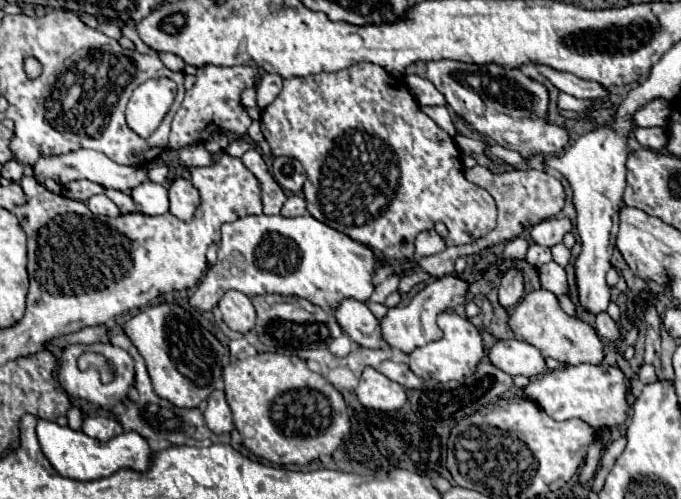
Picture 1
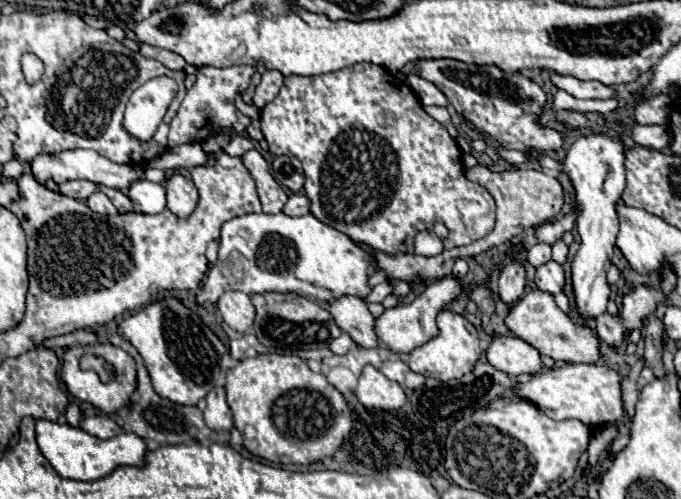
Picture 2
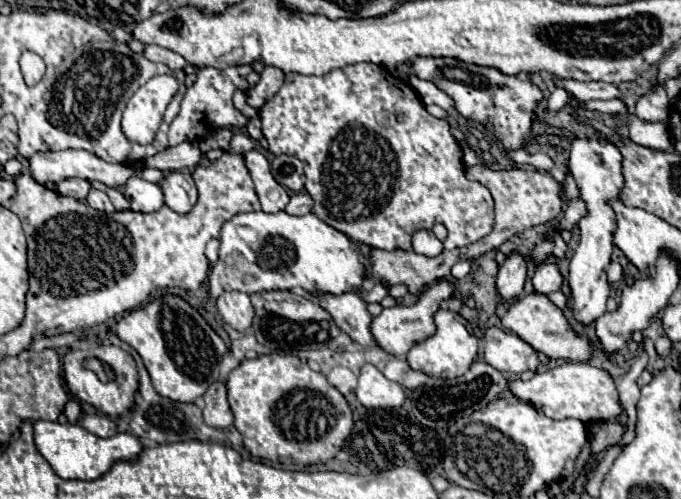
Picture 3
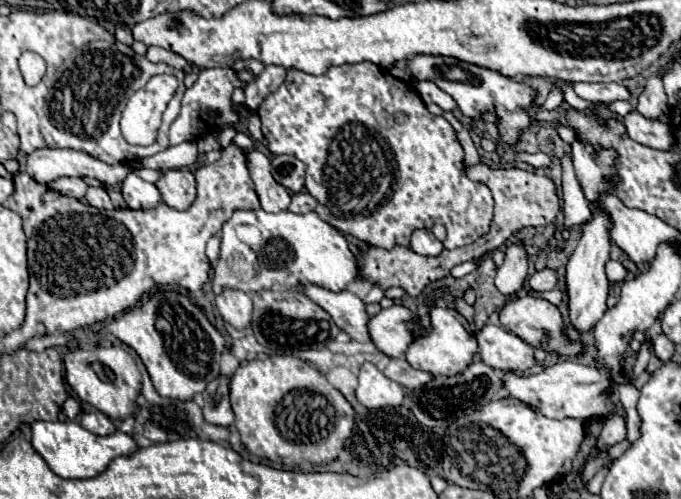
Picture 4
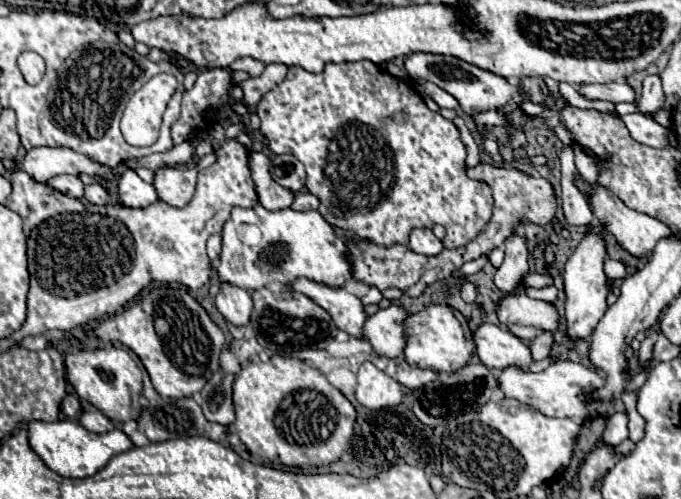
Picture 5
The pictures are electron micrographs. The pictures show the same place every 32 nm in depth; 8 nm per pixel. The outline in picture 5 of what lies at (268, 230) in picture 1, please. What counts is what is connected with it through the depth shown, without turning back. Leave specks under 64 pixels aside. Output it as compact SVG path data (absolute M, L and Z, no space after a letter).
M256 204L254 208L232 208L222 230L218 280L244 290L258 290L270 282L288 284L298 276L304 276L336 288L352 278L352 266L342 258L344 254L344 242L316 210L296 212L284 208L270 212L262 204Z

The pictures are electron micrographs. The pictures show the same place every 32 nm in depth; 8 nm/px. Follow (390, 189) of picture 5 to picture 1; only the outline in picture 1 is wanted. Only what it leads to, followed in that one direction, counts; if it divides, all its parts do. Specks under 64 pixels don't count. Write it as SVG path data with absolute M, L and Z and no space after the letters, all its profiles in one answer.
M354 64L340 72L288 78L274 102L262 110L260 122L272 154L292 156L304 166L308 180L302 190L308 212L386 258L412 258L416 234L432 230L434 220L444 220L450 232L445 238L447 247L470 244L496 226L494 198L464 178L456 142L420 110L406 82L388 76L376 64Z

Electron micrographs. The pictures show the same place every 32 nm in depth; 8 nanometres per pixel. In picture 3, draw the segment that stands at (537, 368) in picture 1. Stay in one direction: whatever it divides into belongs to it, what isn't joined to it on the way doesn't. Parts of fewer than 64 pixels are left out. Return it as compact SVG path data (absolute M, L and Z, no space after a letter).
M492 326L484 330L482 340L484 362L488 362L492 368L510 374L522 374L526 370L538 368L536 350L516 334L506 334L504 330Z

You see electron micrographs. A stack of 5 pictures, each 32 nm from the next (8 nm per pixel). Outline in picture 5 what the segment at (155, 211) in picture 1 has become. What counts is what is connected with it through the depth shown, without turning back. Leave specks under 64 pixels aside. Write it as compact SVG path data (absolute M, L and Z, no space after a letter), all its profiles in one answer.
M126 168L118 176L116 186L118 186L118 196L120 196L124 206L144 208L144 206L150 206L152 202L158 200L158 194L156 194L154 186L144 182L142 178L138 178L138 174L130 168Z

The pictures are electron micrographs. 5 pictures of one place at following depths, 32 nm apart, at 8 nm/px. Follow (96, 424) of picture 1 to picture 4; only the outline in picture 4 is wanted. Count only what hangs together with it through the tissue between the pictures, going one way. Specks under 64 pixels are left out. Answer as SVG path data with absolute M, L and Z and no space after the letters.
M86 412L80 416L80 424L90 430L92 434L100 434L100 436L106 436L106 434L112 434L116 430L114 422L102 414L102 412Z

